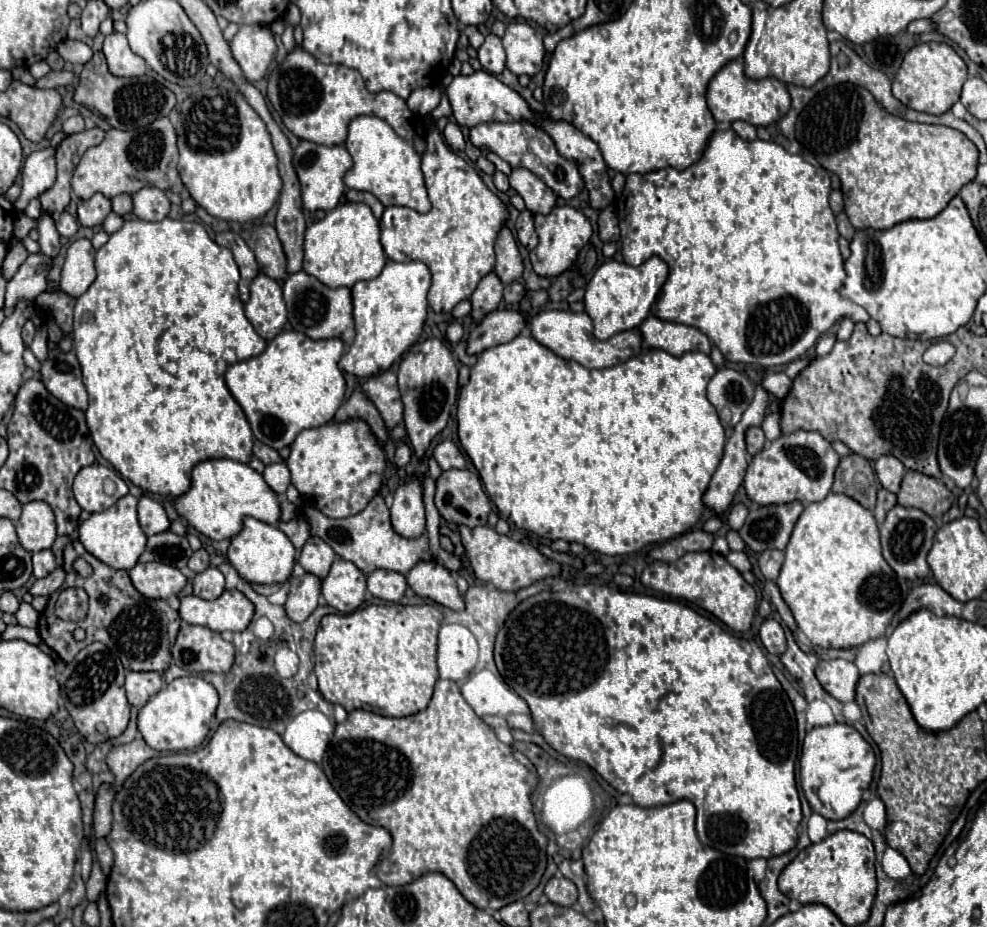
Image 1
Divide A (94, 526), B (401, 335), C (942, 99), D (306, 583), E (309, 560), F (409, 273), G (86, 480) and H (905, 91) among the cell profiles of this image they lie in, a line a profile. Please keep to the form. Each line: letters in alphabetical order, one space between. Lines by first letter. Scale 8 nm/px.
A
B F
C H
D
E
G

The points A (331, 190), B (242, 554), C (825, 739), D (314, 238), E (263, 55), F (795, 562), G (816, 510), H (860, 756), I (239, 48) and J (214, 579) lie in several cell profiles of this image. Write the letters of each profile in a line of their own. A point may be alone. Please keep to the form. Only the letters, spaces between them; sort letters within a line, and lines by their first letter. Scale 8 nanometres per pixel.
A
B
C H
D
E I
F G
J

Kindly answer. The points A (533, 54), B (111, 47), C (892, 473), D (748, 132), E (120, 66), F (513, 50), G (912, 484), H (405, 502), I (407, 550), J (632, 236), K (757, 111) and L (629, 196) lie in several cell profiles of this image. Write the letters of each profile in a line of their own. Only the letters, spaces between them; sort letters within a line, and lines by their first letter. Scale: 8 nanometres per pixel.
A F
B E
C
D
G
H
I
J L
K

